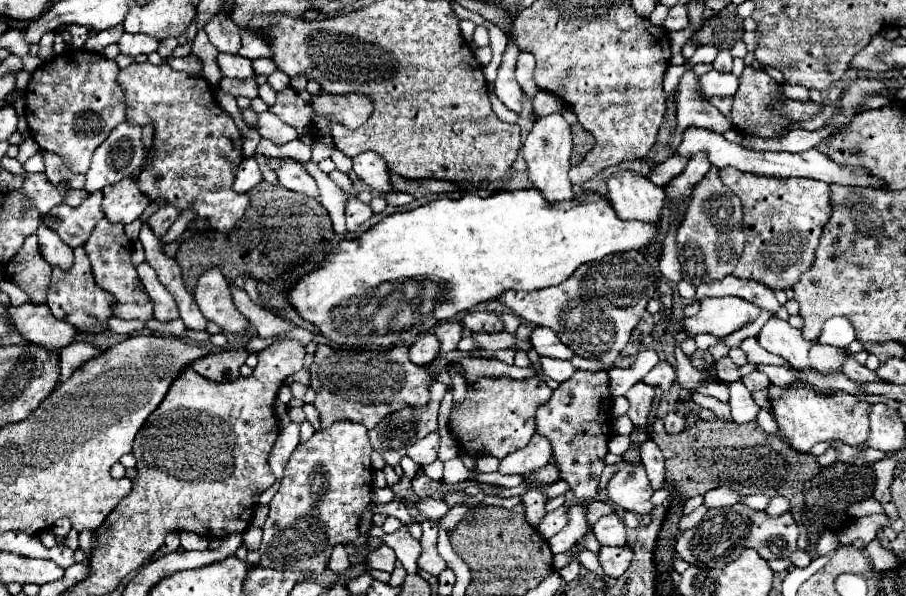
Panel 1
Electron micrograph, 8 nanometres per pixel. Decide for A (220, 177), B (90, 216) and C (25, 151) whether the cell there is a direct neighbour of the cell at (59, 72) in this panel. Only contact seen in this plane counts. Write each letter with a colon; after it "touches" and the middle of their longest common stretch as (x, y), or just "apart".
A: touches (124, 93)
B: apart
C: touches (36, 142)

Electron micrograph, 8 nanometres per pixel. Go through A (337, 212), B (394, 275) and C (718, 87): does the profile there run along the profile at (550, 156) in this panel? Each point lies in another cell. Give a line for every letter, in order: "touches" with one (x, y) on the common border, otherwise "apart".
A: apart
B: touches (547, 198)
C: apart

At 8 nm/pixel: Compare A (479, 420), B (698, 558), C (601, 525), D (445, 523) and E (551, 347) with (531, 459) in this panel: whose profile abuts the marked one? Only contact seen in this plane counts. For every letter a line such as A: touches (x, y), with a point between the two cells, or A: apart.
A: touches (520, 448)
B: apart
C: apart
D: apart
E: apart

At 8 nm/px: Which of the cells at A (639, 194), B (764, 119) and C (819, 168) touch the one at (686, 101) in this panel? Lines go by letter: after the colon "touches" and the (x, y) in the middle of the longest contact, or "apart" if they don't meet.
A: apart
B: touches (733, 122)
C: touches (696, 126)

